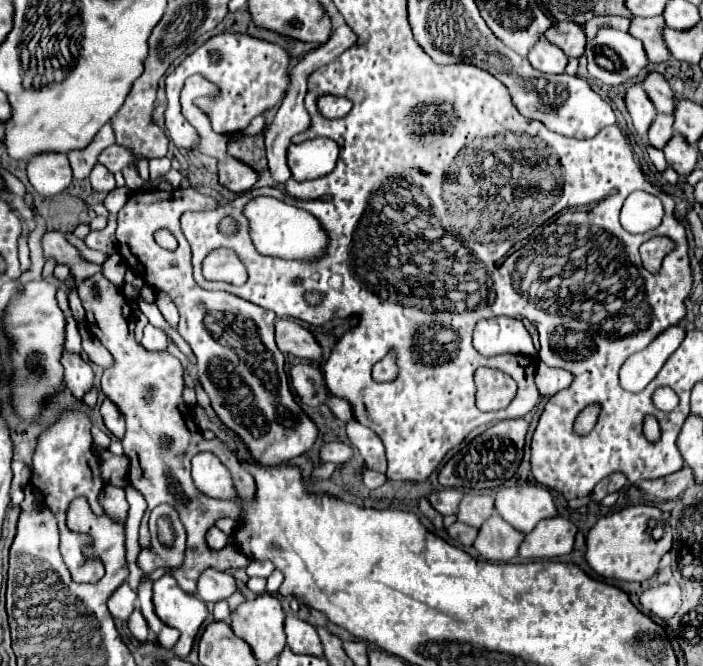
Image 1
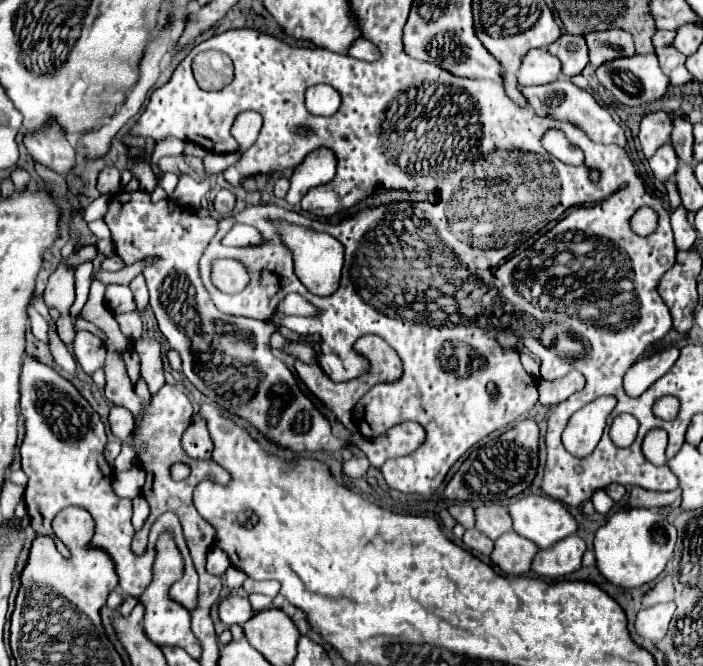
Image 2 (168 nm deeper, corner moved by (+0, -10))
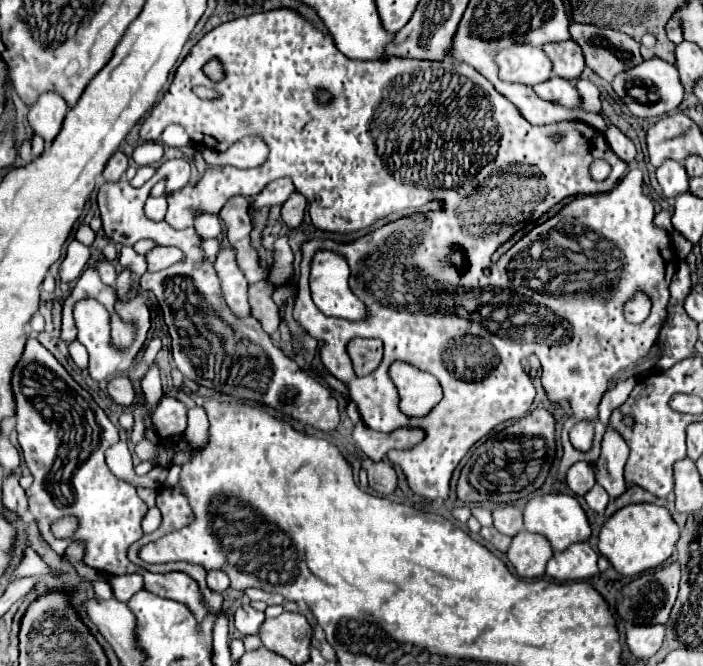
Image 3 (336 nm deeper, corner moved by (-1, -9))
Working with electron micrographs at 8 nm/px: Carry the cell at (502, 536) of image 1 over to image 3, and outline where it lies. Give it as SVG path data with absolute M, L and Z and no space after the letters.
M522 530L512 538L506 556L520 578L540 578L548 558L552 556L552 546L544 536Z

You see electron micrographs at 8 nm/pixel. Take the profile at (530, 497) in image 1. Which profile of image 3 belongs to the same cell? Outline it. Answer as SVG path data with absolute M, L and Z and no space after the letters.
M544 494L530 498L524 506L524 528L528 532L536 532L548 538L554 552L562 552L568 546L576 542L586 542L590 538L590 524L586 512L570 494Z

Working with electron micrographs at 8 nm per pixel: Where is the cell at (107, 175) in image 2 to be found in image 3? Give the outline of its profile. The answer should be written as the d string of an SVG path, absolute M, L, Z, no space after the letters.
M114 152L104 168L104 180L106 182L118 182L124 174L126 174L126 168L128 168L128 156L124 152Z

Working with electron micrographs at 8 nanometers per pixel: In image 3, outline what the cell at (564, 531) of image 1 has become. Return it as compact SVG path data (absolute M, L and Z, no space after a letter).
M578 542L564 552L554 552L554 556L546 564L546 574L556 578L558 582L570 580L588 580L598 574L596 566L598 554L590 548L588 542Z

